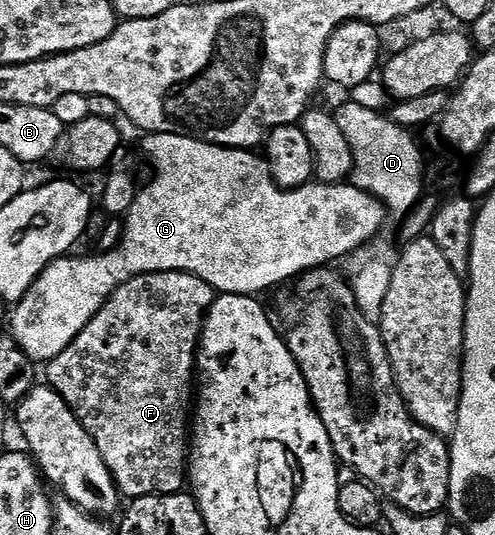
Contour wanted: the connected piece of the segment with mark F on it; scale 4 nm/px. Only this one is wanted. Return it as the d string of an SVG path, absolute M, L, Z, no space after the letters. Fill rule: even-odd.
M168 270L167 272L155 272L154 274L140 274L125 282L117 288L117 291L107 299L99 308L99 312L86 326L79 336L59 356L55 356L47 364L49 370L48 385L53 391L75 412L79 424L87 428L91 440L95 440L95 448L99 448L99 456L107 464L111 476L117 485L117 491L126 499L132 500L151 496L152 494L179 494L187 486L187 459L191 449L191 403L195 398L195 371L197 369L197 351L201 344L201 329L205 326L205 315L213 307L215 291L208 286L199 276L188 274L182 270Z

